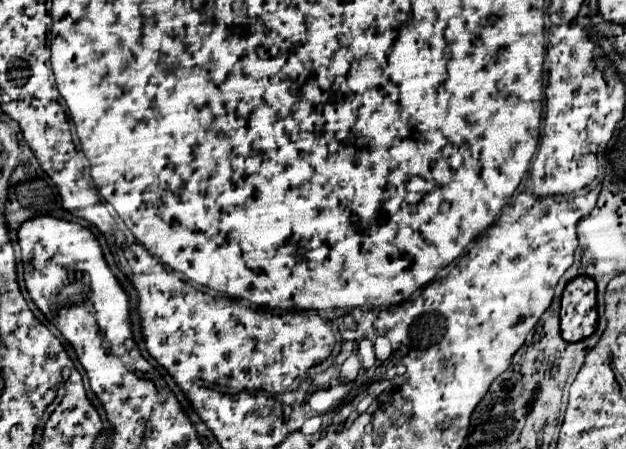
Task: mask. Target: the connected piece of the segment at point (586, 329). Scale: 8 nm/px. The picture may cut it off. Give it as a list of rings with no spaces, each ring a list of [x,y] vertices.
[[[590,277],[572,279],[562,293],[560,329],[564,341],[580,341],[596,329],[596,283]]]

